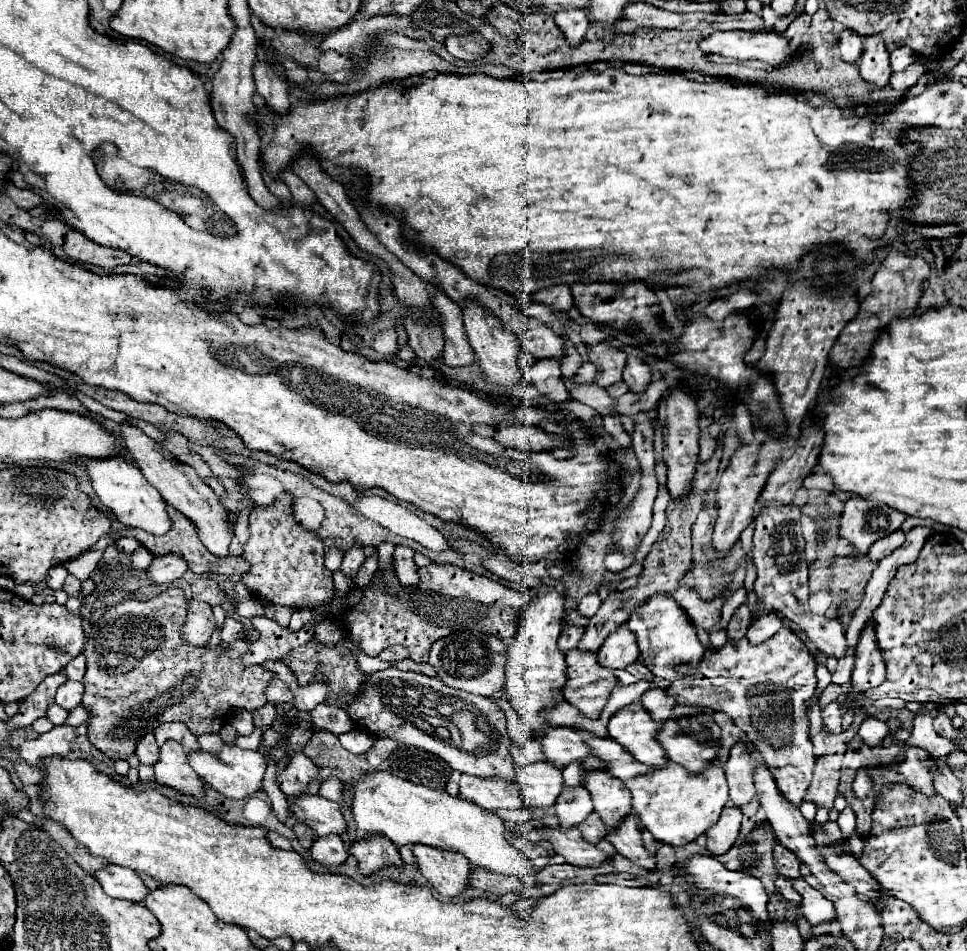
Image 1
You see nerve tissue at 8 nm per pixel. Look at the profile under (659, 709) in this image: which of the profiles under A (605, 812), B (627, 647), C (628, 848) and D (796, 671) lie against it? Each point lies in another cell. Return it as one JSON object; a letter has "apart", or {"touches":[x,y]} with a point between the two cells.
{"A":"apart","B":"apart","C":"apart","D":{"touches":[673,696]}}

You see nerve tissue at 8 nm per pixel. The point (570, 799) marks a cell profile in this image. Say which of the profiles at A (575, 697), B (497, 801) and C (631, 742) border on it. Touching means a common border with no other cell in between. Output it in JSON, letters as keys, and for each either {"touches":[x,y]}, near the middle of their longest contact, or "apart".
{"A":"apart","B":"apart","C":"apart"}

